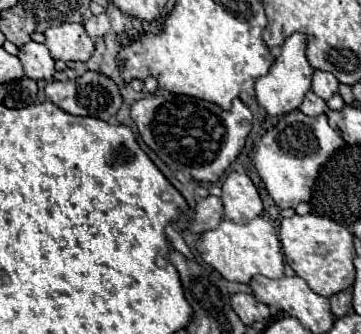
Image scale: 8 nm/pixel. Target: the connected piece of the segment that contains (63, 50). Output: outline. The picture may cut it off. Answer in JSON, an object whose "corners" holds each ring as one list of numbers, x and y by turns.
{"corners":[[64,22,64,24,48,28,44,32,44,36,46,36,44,44,50,50,54,60,86,62,90,58,90,54,94,52,94,44,92,44,90,36,84,32,82,24]]}

